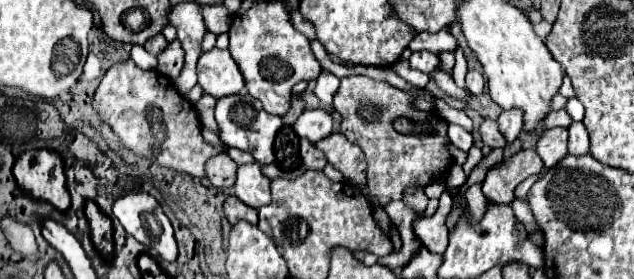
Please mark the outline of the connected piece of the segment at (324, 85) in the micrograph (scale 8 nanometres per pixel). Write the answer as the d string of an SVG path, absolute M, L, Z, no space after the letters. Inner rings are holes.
M323 71L323 73L317 77L315 95L319 95L319 99L321 99L325 105L331 105L333 95L337 93L337 89L339 89L339 77L335 77L333 73Z

